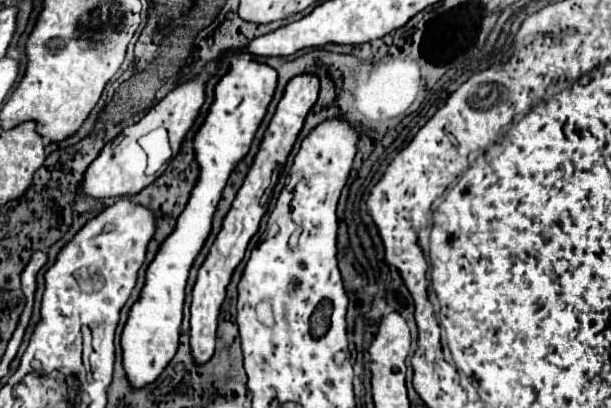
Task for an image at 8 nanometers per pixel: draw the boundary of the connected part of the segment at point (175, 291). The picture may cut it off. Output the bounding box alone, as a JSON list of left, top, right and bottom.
[123,52,277,388]

